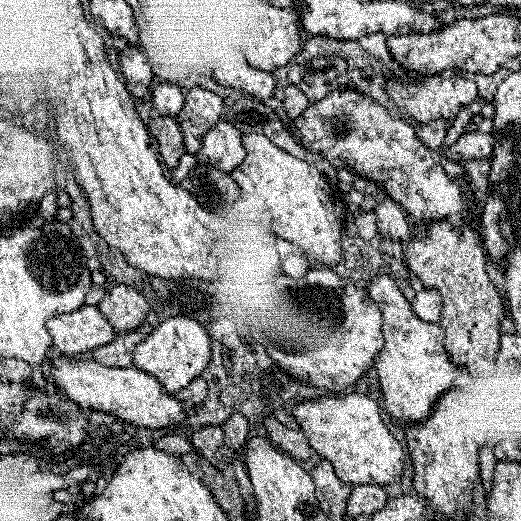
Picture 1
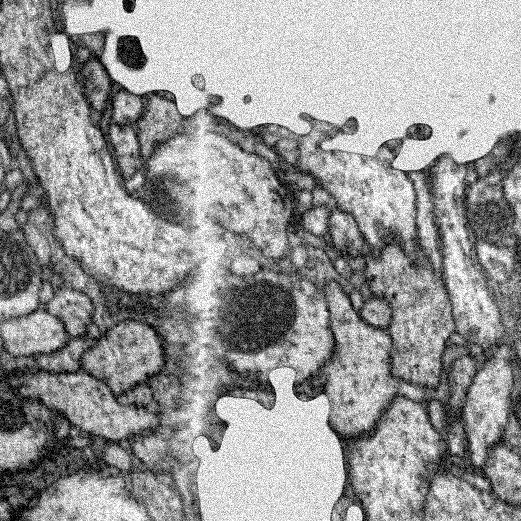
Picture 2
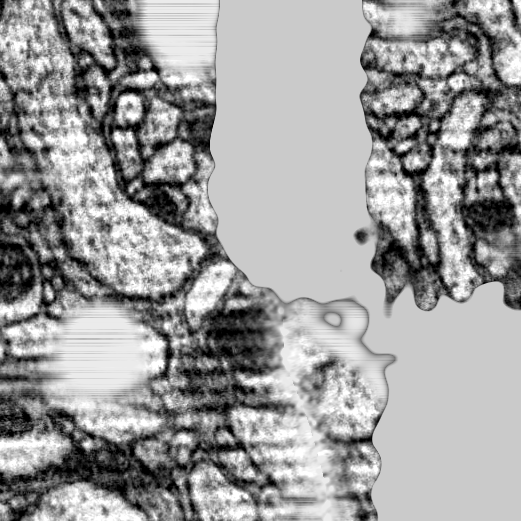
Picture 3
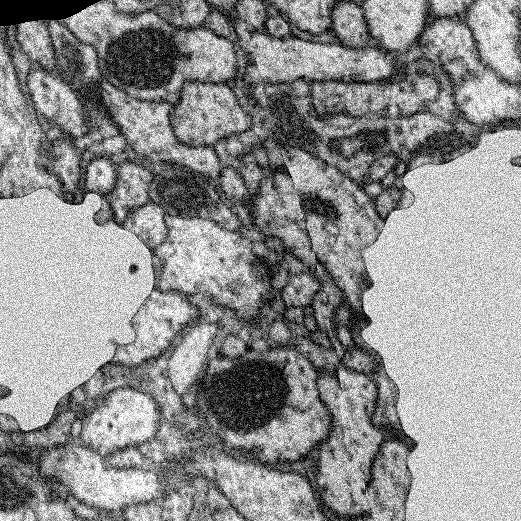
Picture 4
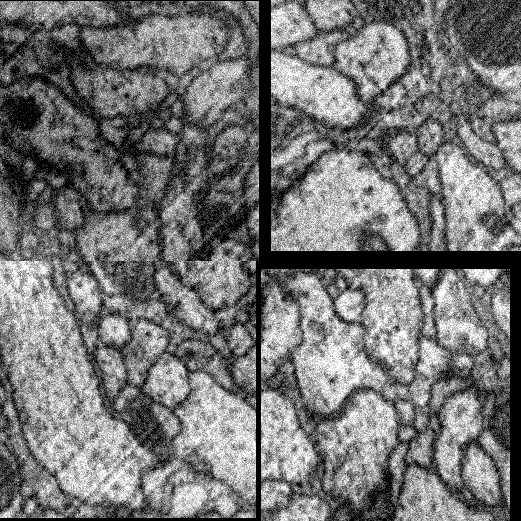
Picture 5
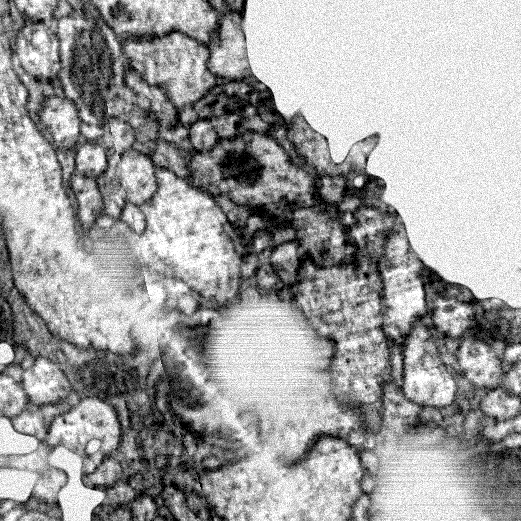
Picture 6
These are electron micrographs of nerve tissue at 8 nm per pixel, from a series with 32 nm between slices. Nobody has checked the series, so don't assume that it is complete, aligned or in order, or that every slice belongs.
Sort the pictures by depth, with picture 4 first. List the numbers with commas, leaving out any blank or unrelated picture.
4, 3, 2, 1, 5, 6

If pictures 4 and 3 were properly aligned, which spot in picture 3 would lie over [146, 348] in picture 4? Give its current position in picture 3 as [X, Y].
[164, 285]

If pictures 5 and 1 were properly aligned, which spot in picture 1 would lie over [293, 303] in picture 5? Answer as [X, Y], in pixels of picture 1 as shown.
[369, 306]

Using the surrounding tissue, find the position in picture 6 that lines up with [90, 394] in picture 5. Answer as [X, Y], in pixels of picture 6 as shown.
[63, 226]

